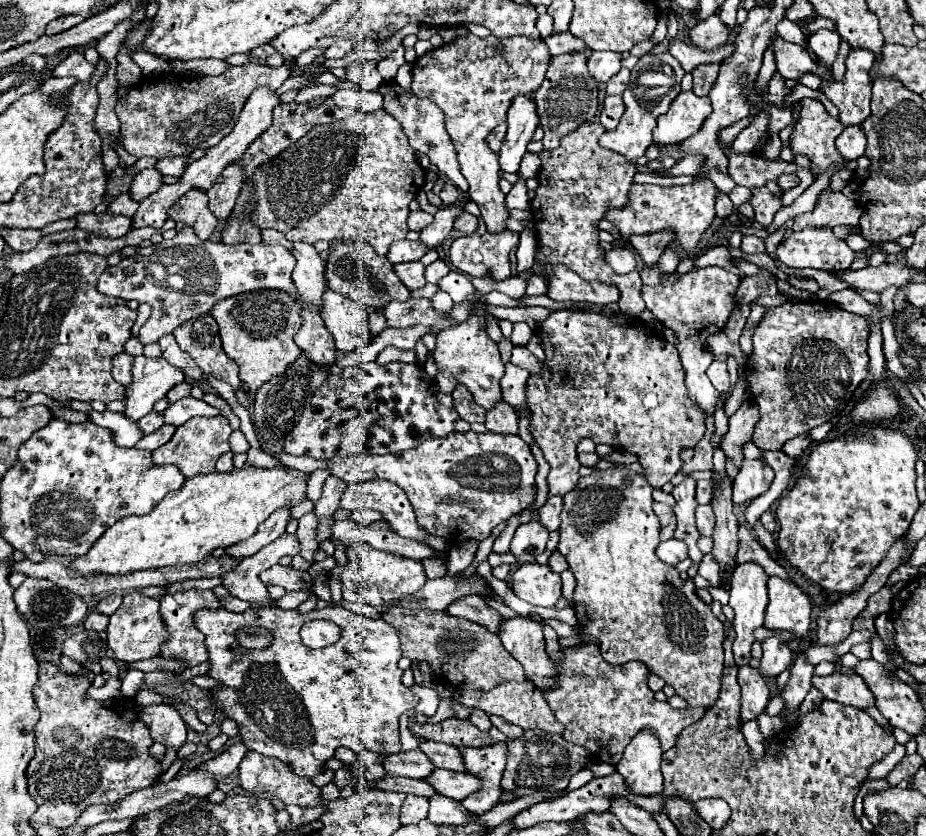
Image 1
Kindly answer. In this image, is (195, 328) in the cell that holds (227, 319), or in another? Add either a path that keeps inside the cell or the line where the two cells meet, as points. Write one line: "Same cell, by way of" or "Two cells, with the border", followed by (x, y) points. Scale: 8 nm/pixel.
Two cells, with the border (210, 314), (218, 324), (220, 339), (226, 355), (238, 364), (239, 376), (243, 381), (244, 387)

